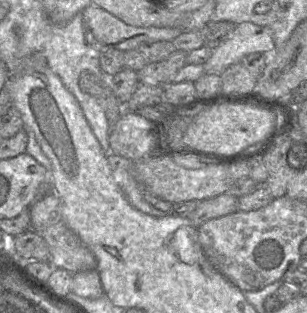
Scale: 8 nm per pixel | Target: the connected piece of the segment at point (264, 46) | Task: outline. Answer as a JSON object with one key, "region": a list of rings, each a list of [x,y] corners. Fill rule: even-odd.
{"region":[[[243,22],[235,26],[230,38],[213,49],[203,67],[206,74],[221,75],[229,66],[239,63],[247,54],[271,55],[275,51],[272,31],[268,27]]]}

